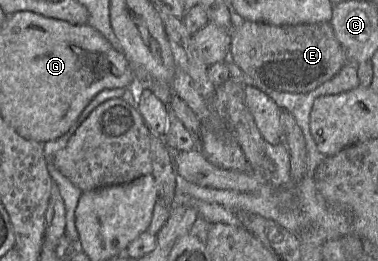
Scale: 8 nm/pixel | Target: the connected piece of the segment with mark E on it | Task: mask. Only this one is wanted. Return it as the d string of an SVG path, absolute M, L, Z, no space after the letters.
M244 20L231 31L229 60L257 85L289 93L309 92L333 78L348 64L329 22L274 26Z

